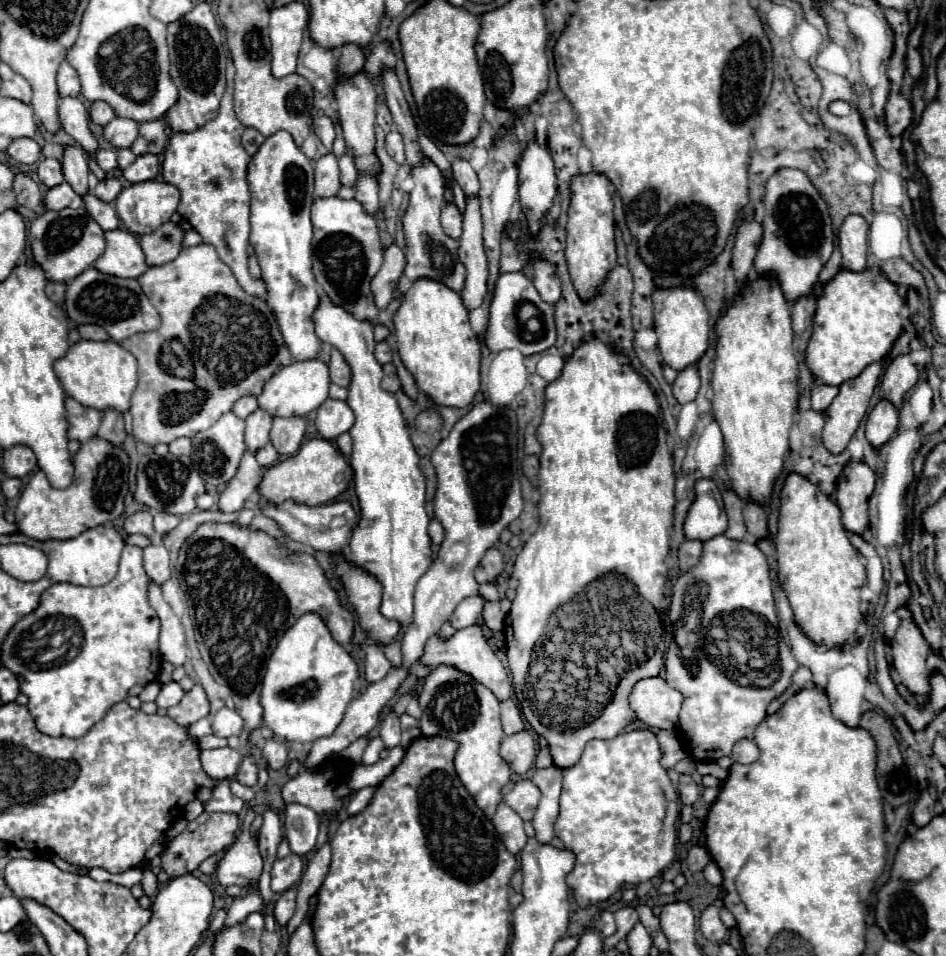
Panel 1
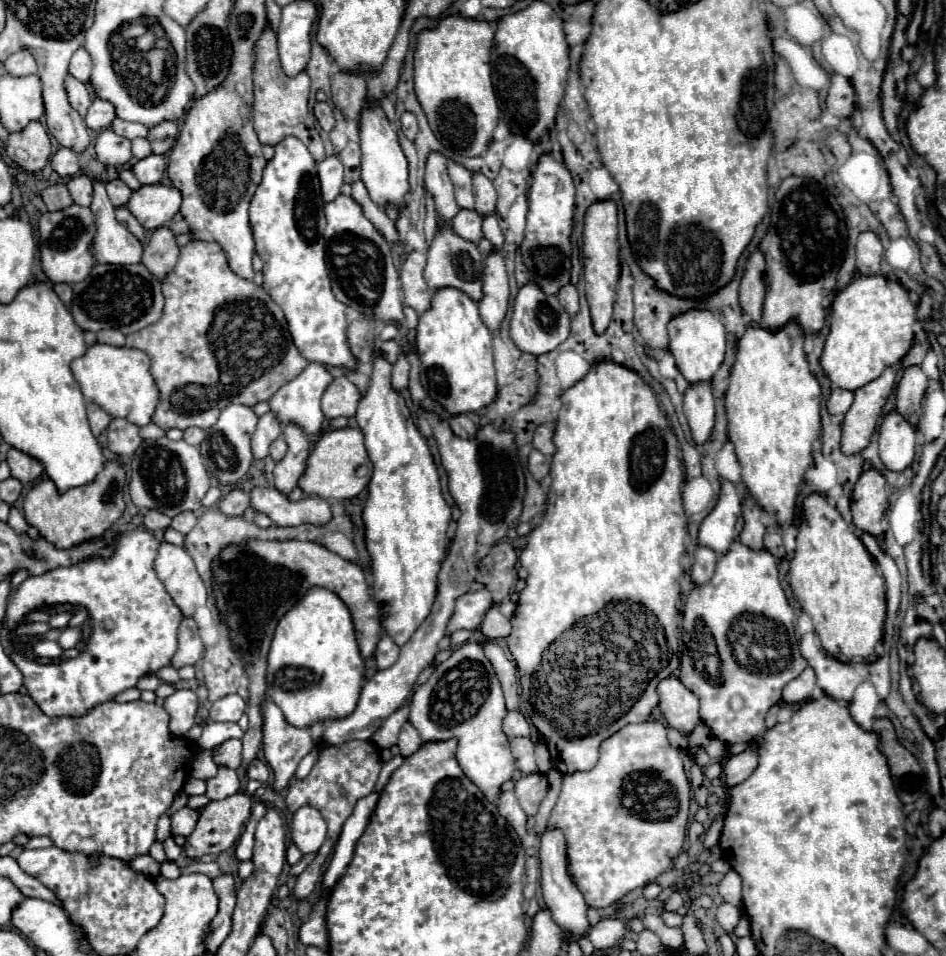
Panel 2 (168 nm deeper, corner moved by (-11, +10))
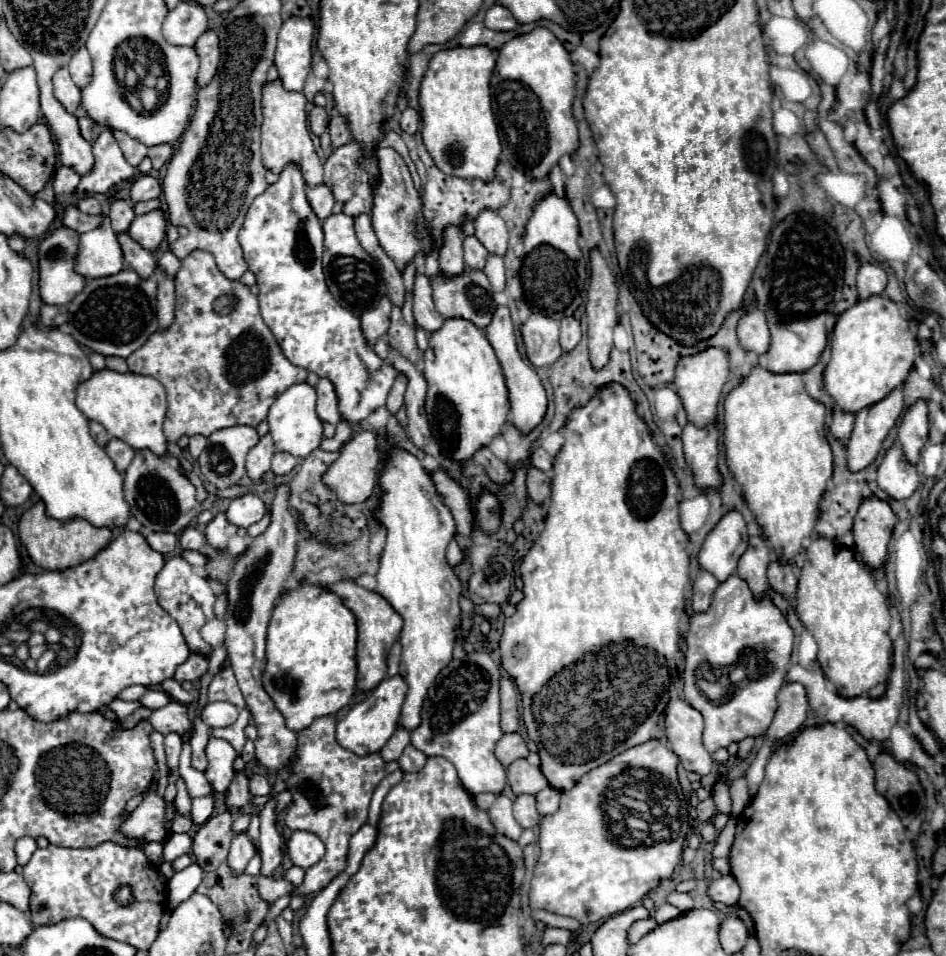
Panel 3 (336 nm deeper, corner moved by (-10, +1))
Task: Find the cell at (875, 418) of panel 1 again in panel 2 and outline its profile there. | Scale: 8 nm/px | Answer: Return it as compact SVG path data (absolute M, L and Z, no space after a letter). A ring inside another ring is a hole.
M897 412L883 418L879 430L879 456L887 470L901 472L913 464L915 458L915 428Z

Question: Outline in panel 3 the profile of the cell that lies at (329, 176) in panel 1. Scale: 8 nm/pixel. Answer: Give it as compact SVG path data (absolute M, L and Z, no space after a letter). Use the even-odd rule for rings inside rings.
M320 183L316 187L308 187L306 195L308 195L308 201L310 201L310 205L320 221L324 221L328 215L332 215L332 207L336 201L334 201L332 189L328 185Z

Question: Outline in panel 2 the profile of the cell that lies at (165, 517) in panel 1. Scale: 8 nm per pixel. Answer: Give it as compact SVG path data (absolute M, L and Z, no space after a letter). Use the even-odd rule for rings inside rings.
M185 512L185 514L177 514L177 518L173 518L171 528L175 528L181 534L189 534L195 524L197 524L195 512Z

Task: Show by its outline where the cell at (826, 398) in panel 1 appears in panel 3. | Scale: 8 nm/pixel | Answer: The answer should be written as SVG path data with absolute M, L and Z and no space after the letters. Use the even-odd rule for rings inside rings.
M834 409L834 421L832 421L832 425L830 425L830 433L832 433L836 439L840 439L840 441L848 439L850 433L852 433L852 425L854 425L854 415L852 415L852 413Z

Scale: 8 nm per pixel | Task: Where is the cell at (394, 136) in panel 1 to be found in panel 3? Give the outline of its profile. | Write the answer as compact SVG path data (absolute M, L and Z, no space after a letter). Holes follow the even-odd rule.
M406 109L404 113L402 113L402 119L400 119L400 127L402 127L402 131L404 133L408 133L408 135L414 135L416 131L418 131L418 113L414 111L414 109Z

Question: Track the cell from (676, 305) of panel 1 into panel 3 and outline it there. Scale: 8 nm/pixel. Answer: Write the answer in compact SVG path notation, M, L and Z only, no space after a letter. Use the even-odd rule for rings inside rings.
M706 347L694 355L684 355L678 359L674 385L688 413L688 421L692 421L698 427L704 427L706 423L716 419L716 407L726 379L728 379L728 359L722 347Z

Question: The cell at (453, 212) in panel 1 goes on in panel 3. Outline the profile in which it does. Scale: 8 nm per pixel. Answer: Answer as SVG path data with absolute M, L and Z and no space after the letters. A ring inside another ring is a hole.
M470 235L470 237L464 237L462 247L464 247L464 263L472 269L482 269L488 257L488 251L484 251L484 245L474 235Z

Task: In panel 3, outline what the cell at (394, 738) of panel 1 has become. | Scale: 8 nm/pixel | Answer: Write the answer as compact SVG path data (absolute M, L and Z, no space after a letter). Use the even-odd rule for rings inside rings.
M406 745L402 757L398 759L400 769L402 771L410 771L410 773L420 771L424 767L424 763L426 763L426 755L422 751L418 751L416 747L412 747L412 745Z

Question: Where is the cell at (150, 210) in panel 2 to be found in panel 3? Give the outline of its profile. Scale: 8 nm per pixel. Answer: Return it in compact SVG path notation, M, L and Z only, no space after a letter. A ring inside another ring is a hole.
M160 209L138 215L128 233L132 235L132 239L136 239L136 243L140 243L144 249L152 251L154 247L158 247L158 243L164 239L166 235L166 219L164 213Z

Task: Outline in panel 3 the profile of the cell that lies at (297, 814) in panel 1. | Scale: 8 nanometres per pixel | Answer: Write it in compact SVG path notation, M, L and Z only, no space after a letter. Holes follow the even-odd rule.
M294 831L288 841L288 855L294 865L308 869L324 857L324 843L310 831Z

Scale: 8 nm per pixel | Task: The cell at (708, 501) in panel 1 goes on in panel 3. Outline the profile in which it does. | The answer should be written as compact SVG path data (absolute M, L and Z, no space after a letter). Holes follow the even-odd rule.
M728 511L716 527L706 535L700 549L700 567L710 571L718 581L724 581L736 571L740 555L748 547L746 521L740 511Z

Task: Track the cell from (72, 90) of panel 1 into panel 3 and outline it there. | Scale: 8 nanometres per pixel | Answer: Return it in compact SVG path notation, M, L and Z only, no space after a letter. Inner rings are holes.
M82 47L80 51L76 51L76 55L72 57L72 61L68 63L68 71L72 75L72 81L80 89L90 83L90 79L92 79L92 59L90 59L86 47Z

